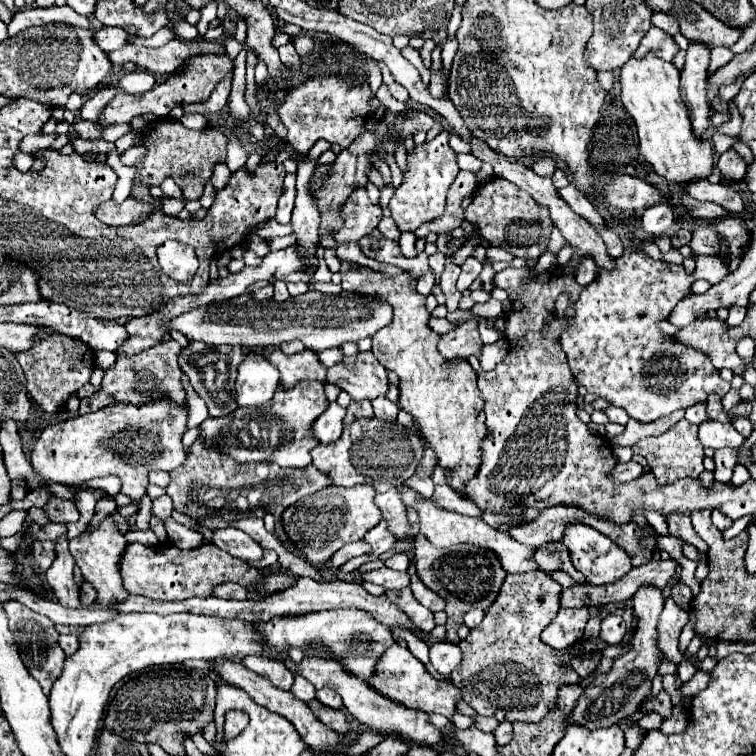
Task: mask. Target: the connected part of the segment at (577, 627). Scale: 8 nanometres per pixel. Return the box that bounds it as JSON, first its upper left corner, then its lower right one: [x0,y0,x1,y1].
[542,608,590,648]

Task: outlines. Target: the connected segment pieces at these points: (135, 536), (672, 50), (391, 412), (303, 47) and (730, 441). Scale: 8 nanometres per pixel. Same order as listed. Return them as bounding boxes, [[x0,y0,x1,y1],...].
[[125,530,159,546],[634,26,680,62],[372,396,398,422],[292,34,314,58],[698,420,744,450]]

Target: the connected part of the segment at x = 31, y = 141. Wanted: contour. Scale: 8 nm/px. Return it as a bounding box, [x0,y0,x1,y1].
[20,133,57,153]

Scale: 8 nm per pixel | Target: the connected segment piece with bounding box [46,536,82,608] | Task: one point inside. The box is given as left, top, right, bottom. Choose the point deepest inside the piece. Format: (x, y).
(59, 576)

